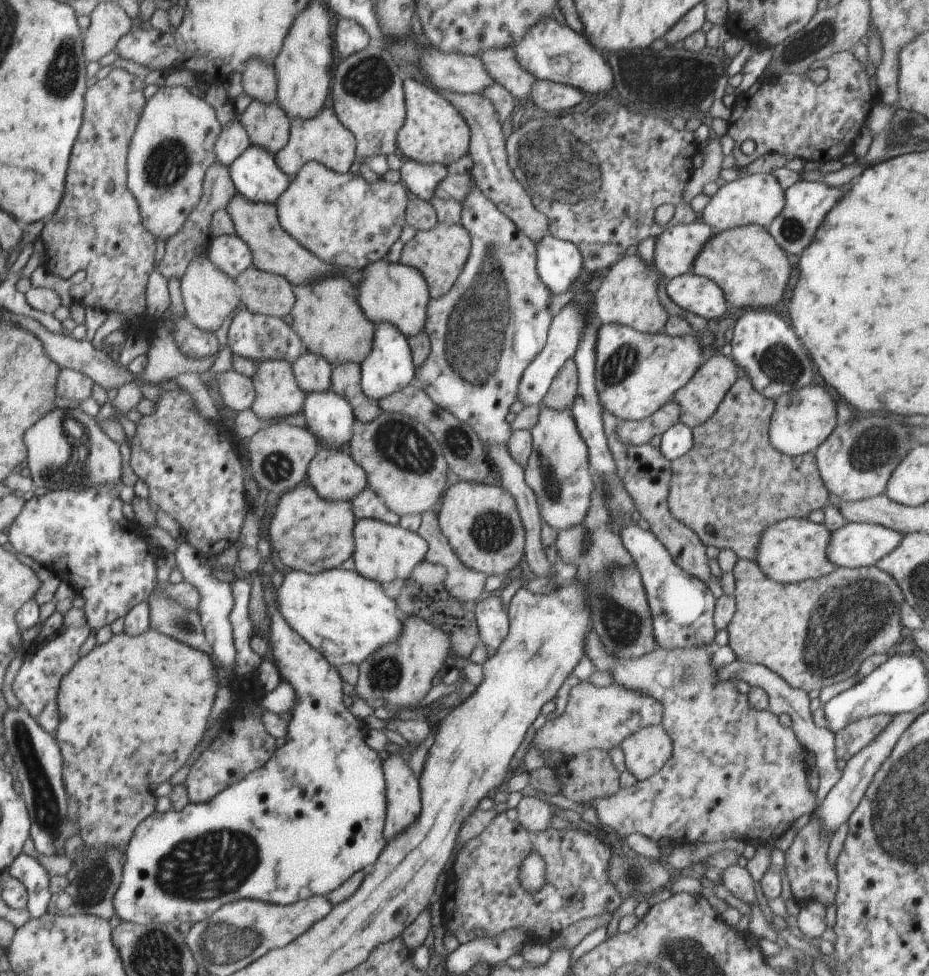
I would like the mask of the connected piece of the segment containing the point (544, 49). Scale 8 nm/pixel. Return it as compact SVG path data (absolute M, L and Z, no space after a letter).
M547 15L537 26L534 26L524 38L519 39L513 46L519 66L532 77L572 85L582 92L602 93L612 88L613 63L608 62L599 50L586 42L585 36L576 33L569 25L562 26L556 18Z

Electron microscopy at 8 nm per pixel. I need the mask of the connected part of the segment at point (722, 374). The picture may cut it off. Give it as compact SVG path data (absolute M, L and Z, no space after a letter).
M710 342L710 346L714 351L708 356L706 363L701 365L701 368L696 372L693 379L689 381L682 389L678 390L673 397L673 402L681 408L680 423L690 428L698 427L701 423L705 423L717 412L717 409L724 402L726 396L730 392L733 385L737 382L737 362L732 357L726 357L719 352L716 352L716 344Z

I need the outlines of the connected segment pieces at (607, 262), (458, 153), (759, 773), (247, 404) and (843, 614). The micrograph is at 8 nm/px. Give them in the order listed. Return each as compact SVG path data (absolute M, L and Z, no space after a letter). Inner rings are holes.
M598 100L596 104L592 104L592 108L588 108L586 112L576 112L573 110L572 114L551 114L548 116L538 116L538 120L530 119L521 126L516 132L506 140L505 150L509 157L510 169L514 172L517 180L522 184L524 190L532 200L534 208L543 213L548 220L549 234L557 240L570 242L574 244L581 252L583 258L583 269L590 274L598 274L603 268L613 267L621 259L626 256L626 252L632 246L638 247L644 240L648 238L657 238L665 232L670 225L677 226L678 224L691 224L696 221L696 214L691 208L691 204L684 201L683 193L686 189L686 182L691 178L693 168L694 154L696 154L696 144L694 144L694 134L688 130L676 130L672 128L670 121L654 117L651 115L641 114L636 112L632 114L626 106L622 106L620 102L614 100ZM606 112L606 118L603 122L595 122L594 115ZM662 204L673 204L676 207L674 217L671 224L659 226L656 224L655 212Z
M404 76L404 92L407 118L397 136L397 151L402 158L448 167L452 162L469 155L472 130L456 106L413 77Z
M595 632L589 633L586 655L596 670L608 671L613 674L615 683L662 702L662 726L666 732L674 732L674 760L670 759L657 775L638 781L630 788L620 788L611 796L593 799L591 806L584 806L586 809L594 807L602 827L620 839L639 833L656 842L669 838L675 845L744 840L760 846L786 836L802 816L818 811L818 792L814 792L814 784L810 784L811 766L807 751L794 728L786 728L782 716L770 710L753 708L747 694L738 692L736 682L721 680L717 676L720 669L711 666L713 653L714 646L708 644L672 649L658 646L636 659L618 659L609 654Z
M232 368L219 374L219 383L225 404L237 414L253 409L258 399L254 379Z
M739 559L732 574L737 586L734 594L736 613L727 627L728 647L732 648L739 661L766 666L794 689L810 693L832 682L852 679L868 657L895 654L898 644L902 644L902 638L909 633L901 622L904 593L889 573L874 565L854 569L837 567L832 574L820 579L781 584L766 576L755 561Z

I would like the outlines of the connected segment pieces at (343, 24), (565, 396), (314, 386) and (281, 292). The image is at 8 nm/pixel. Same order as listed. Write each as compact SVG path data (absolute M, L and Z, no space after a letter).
M347 17L340 18L338 36L335 40L338 42L338 51L346 59L369 47L372 43L366 28L360 22Z
M570 358L560 368L558 375L554 378L544 402L546 407L560 411L571 410L577 394L577 367L575 359Z
M306 350L306 353L294 364L294 369L297 382L307 396L333 390L335 366L321 355Z
M253 266L237 281L243 306L251 312L284 319L297 307L296 286L284 276Z

